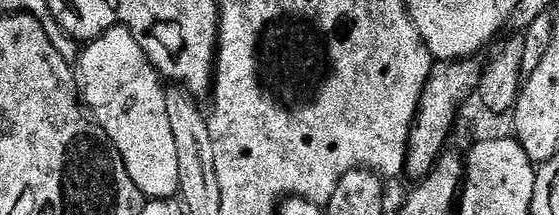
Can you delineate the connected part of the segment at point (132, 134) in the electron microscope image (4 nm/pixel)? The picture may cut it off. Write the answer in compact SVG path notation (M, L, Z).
M125 25L113 26L83 49L85 50L74 69L77 92L83 106L118 151L133 186L138 191L140 189L148 199L173 198L179 192L180 168L170 117L166 112L166 91L161 85L163 82L159 73L153 68L136 37Z

